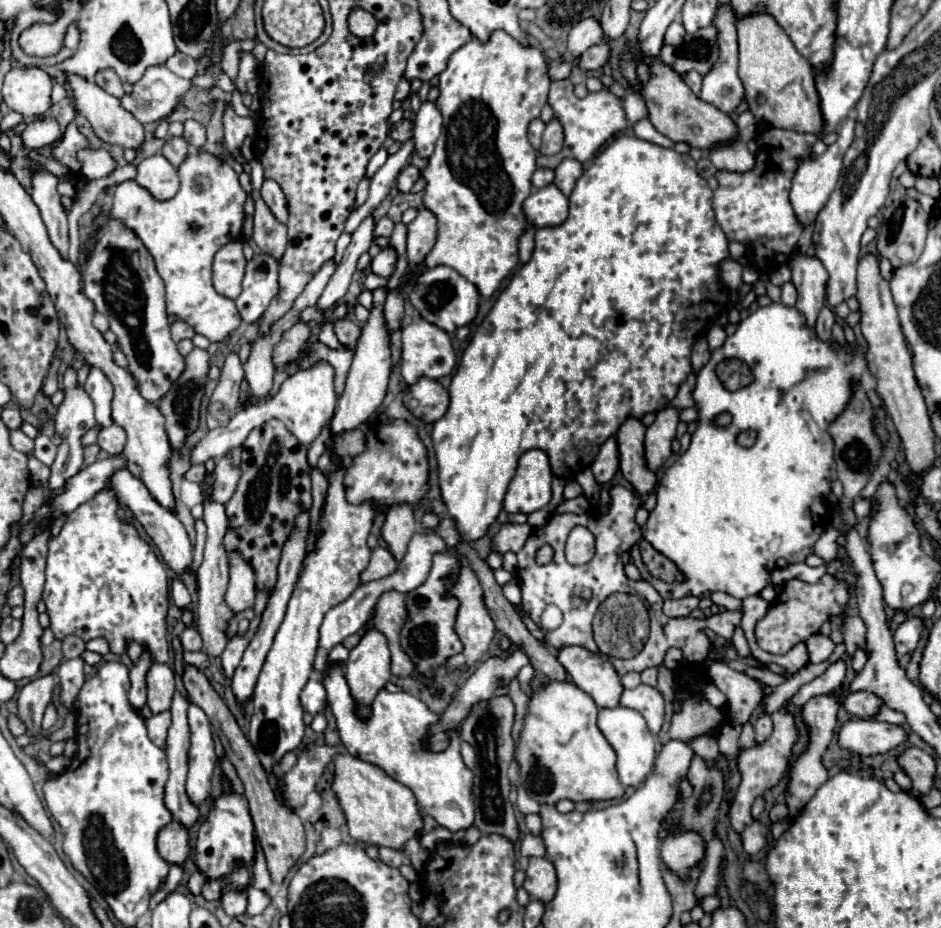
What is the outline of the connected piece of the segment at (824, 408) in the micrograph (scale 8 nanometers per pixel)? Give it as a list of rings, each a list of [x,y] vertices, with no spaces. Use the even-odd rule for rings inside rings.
[[[771,304],[757,308],[741,320],[735,334],[729,336],[721,348],[711,352],[711,360],[696,377],[693,398],[699,410],[699,428],[693,434],[689,450],[663,472],[663,478],[657,484],[657,506],[647,524],[641,528],[643,538],[675,562],[685,580],[663,582],[653,578],[641,562],[639,546],[635,544],[631,548],[631,558],[643,580],[647,580],[663,598],[703,596],[705,592],[721,590],[743,600],[745,596],[759,594],[769,584],[769,570],[805,562],[831,518],[827,514],[825,496],[831,492],[831,482],[837,472],[833,460],[833,440],[825,432],[849,402],[853,380],[859,380],[867,370],[867,362],[861,354],[857,354],[857,346],[847,344],[841,348],[839,344],[833,344],[831,348],[821,342],[815,332],[805,326],[797,308]],[[729,358],[739,358],[749,364],[755,374],[751,386],[727,392],[719,378],[715,378],[715,366]],[[721,412],[731,414],[733,420],[729,426],[713,424],[715,416]],[[751,428],[757,428],[759,432],[757,442],[751,448],[739,446],[737,436]]]

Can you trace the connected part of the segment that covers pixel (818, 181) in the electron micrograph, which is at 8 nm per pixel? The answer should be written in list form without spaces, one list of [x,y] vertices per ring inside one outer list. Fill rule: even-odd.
[[[849,116],[845,118],[843,126],[839,128],[839,138],[837,142],[829,144],[827,150],[823,154],[815,154],[815,156],[805,156],[797,162],[797,170],[793,174],[793,184],[791,184],[791,204],[793,204],[793,210],[795,210],[795,216],[797,220],[803,224],[803,226],[809,226],[817,212],[825,206],[825,202],[829,200],[829,194],[833,192],[835,184],[837,184],[837,178],[839,178],[839,172],[841,172],[841,166],[843,166],[843,156],[847,152],[847,148],[851,146],[853,142],[853,128],[855,128],[855,118]]]

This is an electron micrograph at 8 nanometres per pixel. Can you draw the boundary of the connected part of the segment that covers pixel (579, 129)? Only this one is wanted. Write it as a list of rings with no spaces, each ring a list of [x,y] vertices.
[[[559,80],[559,82],[551,84],[549,104],[551,104],[555,116],[559,118],[559,122],[565,126],[565,146],[563,146],[563,150],[559,154],[537,156],[537,168],[551,168],[553,170],[565,158],[575,158],[579,162],[587,162],[597,154],[597,150],[607,140],[611,140],[615,134],[623,132],[629,126],[623,106],[621,104],[613,104],[613,92],[607,90],[607,88],[603,88],[599,92],[589,92],[585,98],[577,98],[573,94],[571,82]]]

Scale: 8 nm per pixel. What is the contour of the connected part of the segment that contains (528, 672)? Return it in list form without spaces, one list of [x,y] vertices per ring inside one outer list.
[[[527,664],[527,666],[523,666],[521,670],[519,670],[519,674],[517,674],[517,678],[519,678],[519,682],[521,682],[521,688],[527,692],[529,690],[529,682],[531,682],[531,678],[535,676],[535,668],[531,666],[531,664]]]

